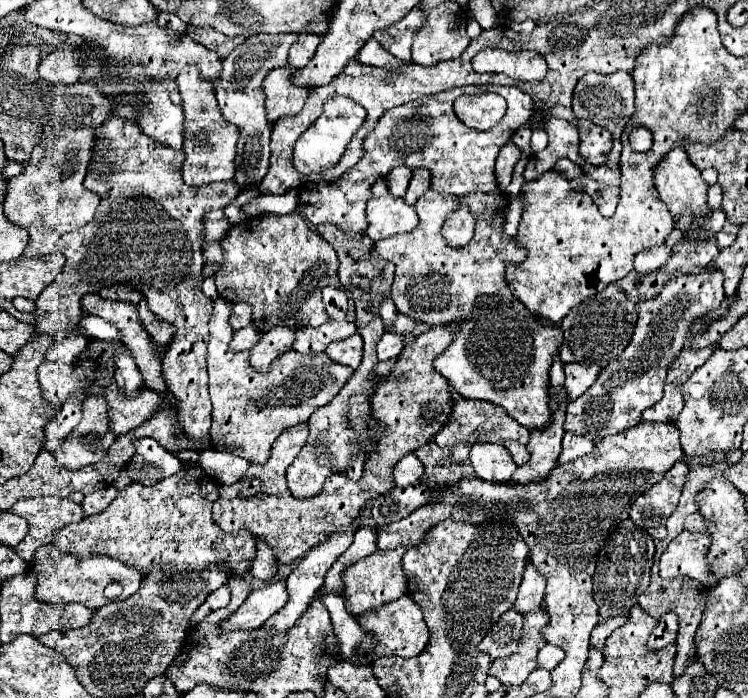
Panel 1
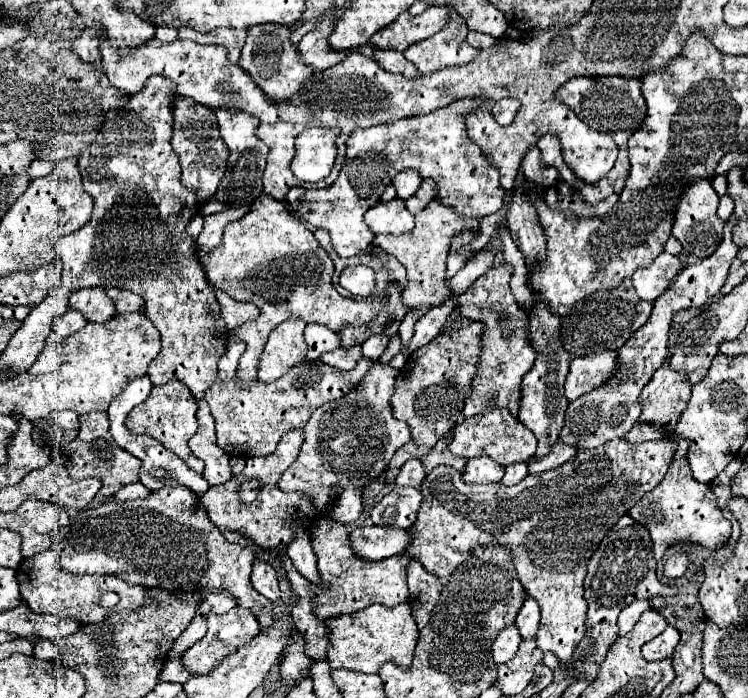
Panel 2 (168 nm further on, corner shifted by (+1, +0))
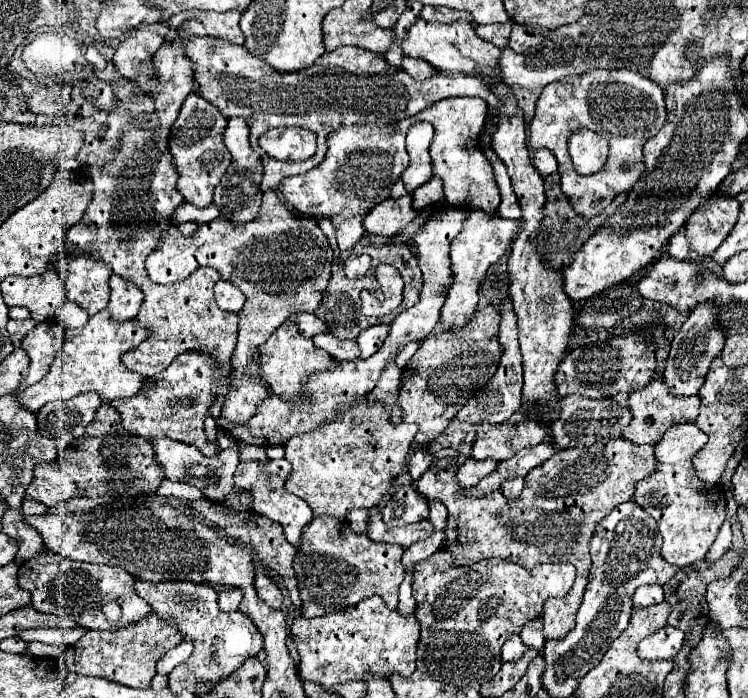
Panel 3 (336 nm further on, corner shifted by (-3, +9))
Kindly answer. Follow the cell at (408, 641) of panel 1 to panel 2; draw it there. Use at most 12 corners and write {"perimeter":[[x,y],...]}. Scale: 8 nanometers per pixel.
{"perimeter":[[411,606],[337,616],[331,668],[407,668],[419,638]]}

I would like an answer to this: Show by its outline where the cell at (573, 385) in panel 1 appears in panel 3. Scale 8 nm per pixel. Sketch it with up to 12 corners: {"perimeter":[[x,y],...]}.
{"perimeter":[[611,337],[565,355],[557,397],[607,399],[651,383],[651,337]]}

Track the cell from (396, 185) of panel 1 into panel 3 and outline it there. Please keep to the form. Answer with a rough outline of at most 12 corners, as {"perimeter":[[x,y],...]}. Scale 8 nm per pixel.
{"perimeter":[[415,123],[407,133],[409,167],[401,181],[413,193],[433,177],[433,127]]}

